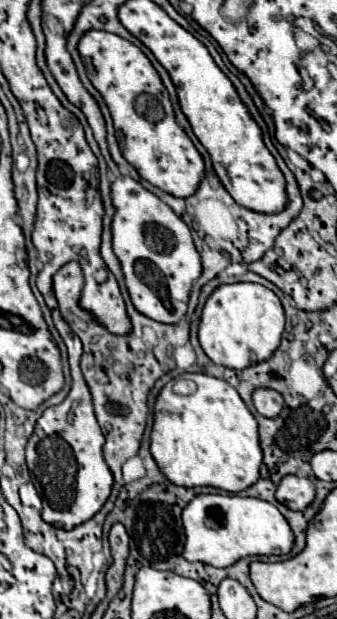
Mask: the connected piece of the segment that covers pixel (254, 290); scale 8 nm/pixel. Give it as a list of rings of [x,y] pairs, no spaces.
[[[234,282],[218,286],[202,308],[198,340],[206,356],[220,366],[242,370],[254,362],[270,358],[284,332],[284,308],[280,298],[266,286]]]

